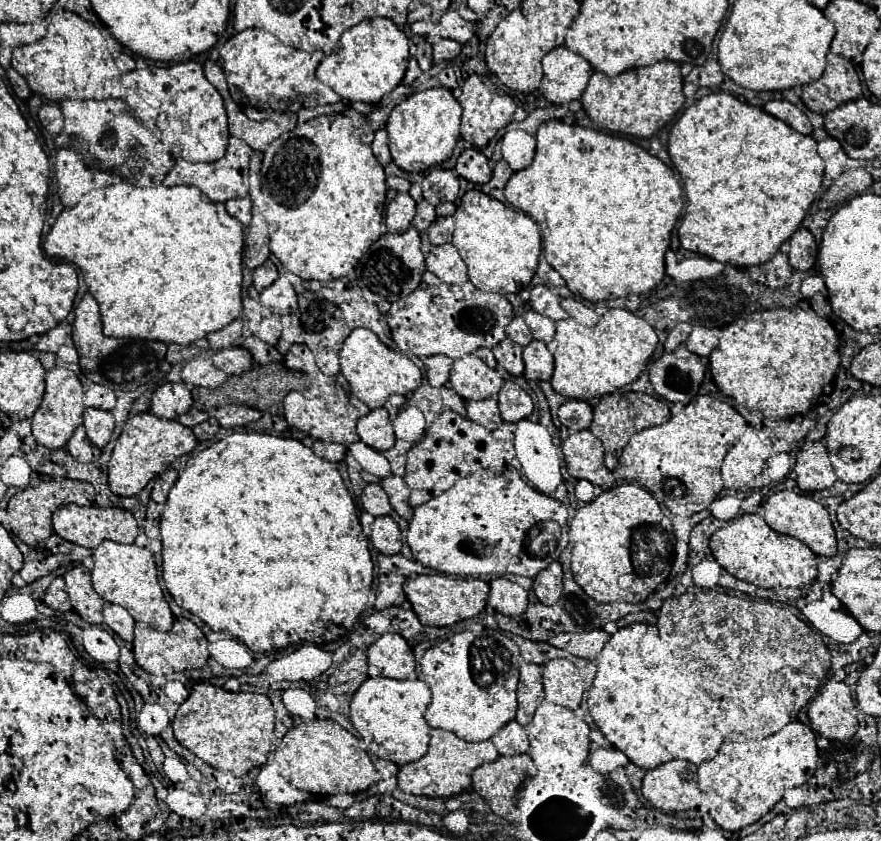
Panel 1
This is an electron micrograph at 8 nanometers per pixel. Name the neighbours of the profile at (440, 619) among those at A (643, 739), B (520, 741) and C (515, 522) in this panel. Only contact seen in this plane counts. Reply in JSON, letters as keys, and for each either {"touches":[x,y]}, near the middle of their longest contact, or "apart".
{"A":"apart","B":"apart","C":{"touches":[458,575]}}

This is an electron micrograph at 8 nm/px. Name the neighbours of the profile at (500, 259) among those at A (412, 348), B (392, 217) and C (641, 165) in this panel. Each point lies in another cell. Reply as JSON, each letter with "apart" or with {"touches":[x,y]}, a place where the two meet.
{"A":{"touches":[487,289]},"B":"apart","C":{"touches":[537,223]}}

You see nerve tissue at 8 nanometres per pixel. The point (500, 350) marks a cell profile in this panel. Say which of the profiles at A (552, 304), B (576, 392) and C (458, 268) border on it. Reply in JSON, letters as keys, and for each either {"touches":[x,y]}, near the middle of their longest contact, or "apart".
{"A":"apart","B":"apart","C":"apart"}

